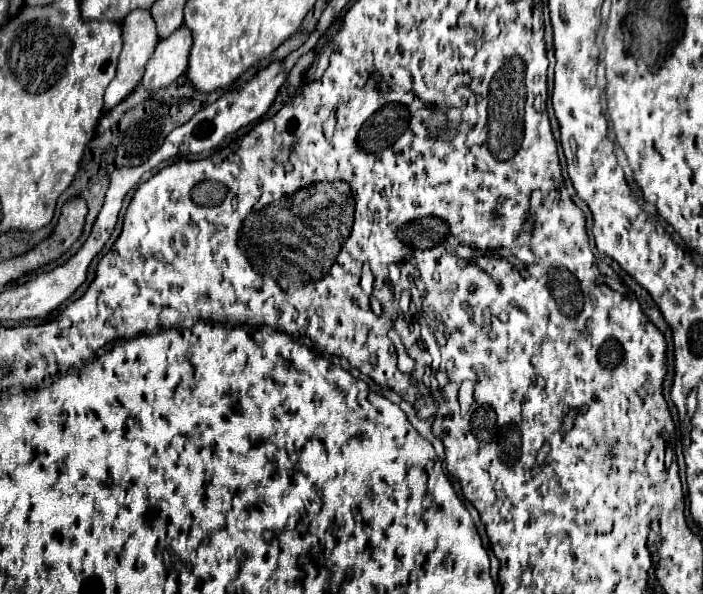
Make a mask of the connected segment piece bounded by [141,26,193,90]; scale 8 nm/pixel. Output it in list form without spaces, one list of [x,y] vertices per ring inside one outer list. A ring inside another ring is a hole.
[[[181,26],[169,38],[159,40],[153,56],[147,62],[141,84],[147,90],[159,90],[173,84],[187,70],[191,46],[193,36],[187,26]]]

